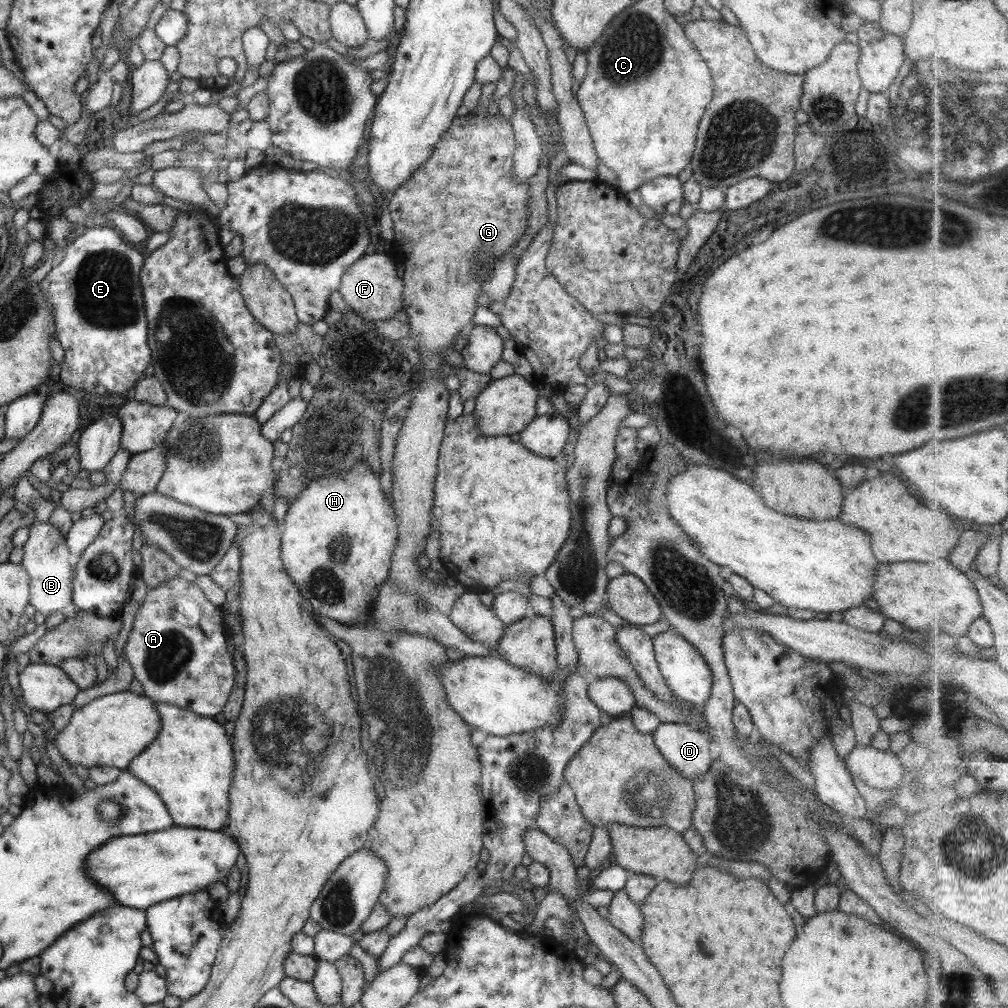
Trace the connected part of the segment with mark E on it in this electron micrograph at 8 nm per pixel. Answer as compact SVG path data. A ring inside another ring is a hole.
M89 224L86 232L66 248L64 260L54 266L42 280L43 296L51 307L56 325L56 336L64 349L64 364L55 372L59 386L77 393L86 390L98 396L122 394L134 387L144 377L145 370L153 363L148 346L148 323L145 301L140 285L144 256L122 241L110 229Z

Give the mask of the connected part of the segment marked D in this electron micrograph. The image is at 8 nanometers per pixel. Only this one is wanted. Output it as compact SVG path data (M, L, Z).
M661 723L652 736L662 757L670 762L670 766L673 766L684 779L694 782L702 779L710 770L713 759L710 755L711 740L707 733L693 729L686 723Z

